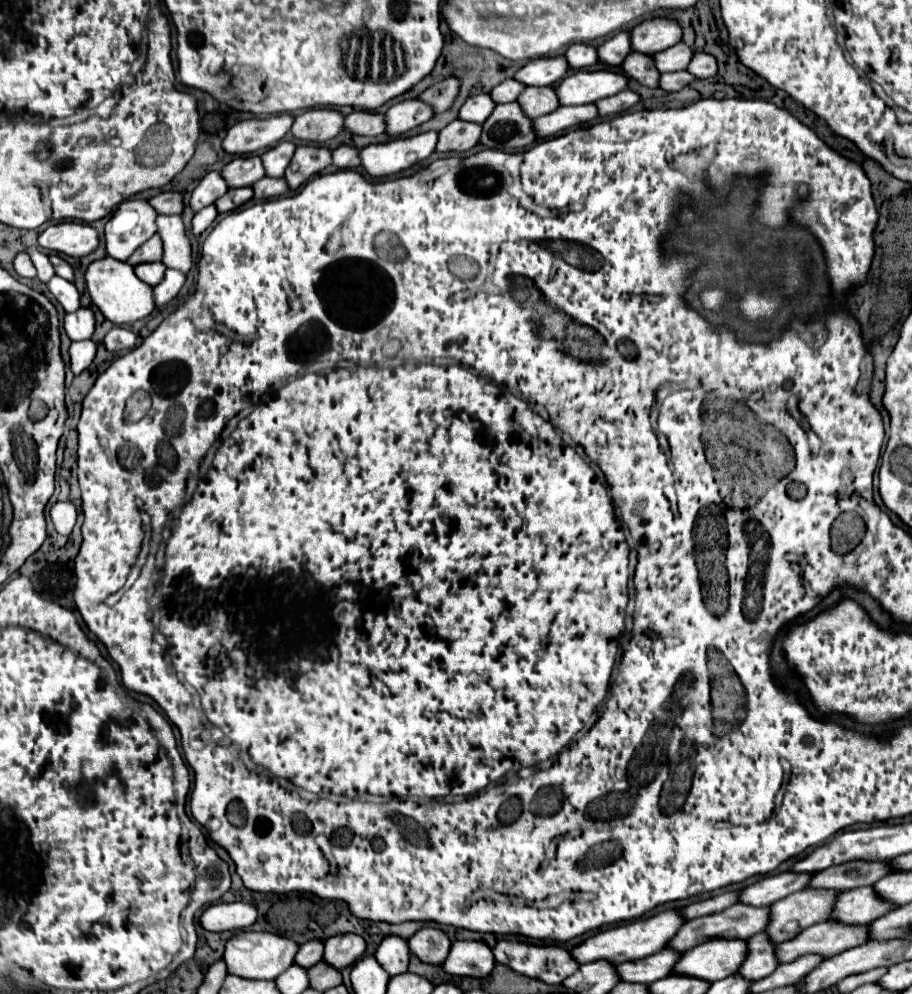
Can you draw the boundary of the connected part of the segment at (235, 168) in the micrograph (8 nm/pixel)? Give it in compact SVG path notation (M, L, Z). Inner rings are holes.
M249 154L249 156L239 156L229 164L225 164L221 176L225 178L229 188L243 188L261 180L265 176L265 170L261 158L257 154Z

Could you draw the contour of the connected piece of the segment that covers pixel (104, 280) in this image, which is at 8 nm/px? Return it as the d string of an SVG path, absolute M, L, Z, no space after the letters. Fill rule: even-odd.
M113 258L95 260L95 262L89 264L85 280L87 280L87 290L89 290L93 304L113 324L133 324L133 322L145 318L145 316L149 316L155 310L153 290L147 284L143 284L135 276L133 268L125 262L119 262L119 260L113 260Z

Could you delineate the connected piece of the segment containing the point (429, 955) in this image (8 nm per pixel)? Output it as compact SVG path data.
M421 928L409 940L409 950L425 964L441 964L447 958L451 940L439 928Z

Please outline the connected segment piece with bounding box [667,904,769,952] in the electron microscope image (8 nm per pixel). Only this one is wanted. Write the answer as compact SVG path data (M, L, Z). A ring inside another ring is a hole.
M733 904L733 906L729 906L717 914L687 920L681 926L681 932L677 932L677 936L673 936L673 940L669 940L667 948L677 948L677 952L685 952L685 950L689 950L697 944L703 944L707 940L713 940L713 938L745 940L757 932L763 932L763 928L767 926L767 920L769 920L769 908L753 908L753 906L745 906L745 904Z

